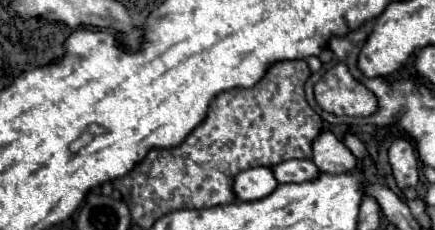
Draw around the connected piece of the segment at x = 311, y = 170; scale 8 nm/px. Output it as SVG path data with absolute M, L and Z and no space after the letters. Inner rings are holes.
M287 160L273 166L273 172L277 182L295 182L295 184L315 180L321 174L319 168L313 164L313 160Z

